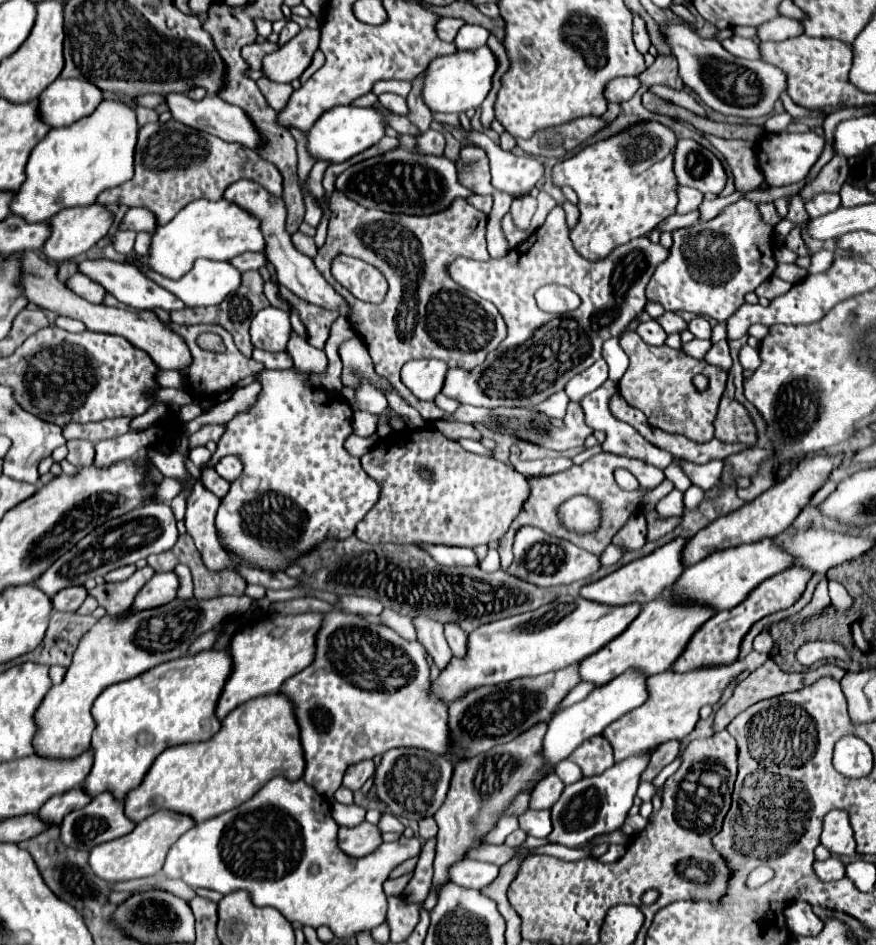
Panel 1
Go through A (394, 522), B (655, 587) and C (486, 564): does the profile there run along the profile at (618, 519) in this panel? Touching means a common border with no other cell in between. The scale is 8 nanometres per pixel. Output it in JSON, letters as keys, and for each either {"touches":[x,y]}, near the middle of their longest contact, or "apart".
{"A":{"touches":[521,509]},"B":"apart","C":{"touches":[499,557]}}

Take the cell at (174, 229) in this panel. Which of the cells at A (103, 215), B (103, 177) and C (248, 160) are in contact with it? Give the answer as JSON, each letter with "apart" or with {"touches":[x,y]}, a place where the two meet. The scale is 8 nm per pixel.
{"A":"apart","B":"apart","C":{"touches":[187,204]}}

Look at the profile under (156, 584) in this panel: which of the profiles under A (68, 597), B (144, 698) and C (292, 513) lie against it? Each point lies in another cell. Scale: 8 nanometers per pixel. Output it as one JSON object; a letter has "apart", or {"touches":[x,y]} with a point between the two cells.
{"A":"apart","B":"apart","C":"apart"}

